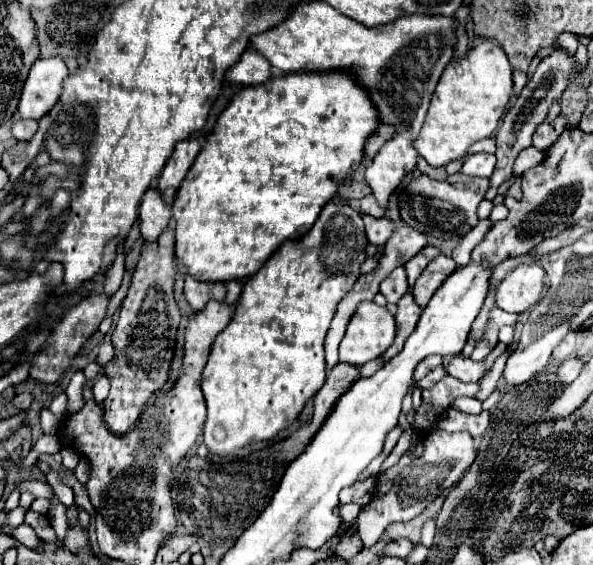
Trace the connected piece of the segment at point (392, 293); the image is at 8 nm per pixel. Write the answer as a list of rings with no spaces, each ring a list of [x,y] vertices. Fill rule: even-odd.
[[[397,267],[383,283],[381,283],[381,293],[387,299],[387,303],[397,303],[403,293],[409,289],[407,285],[407,275],[403,267]]]

